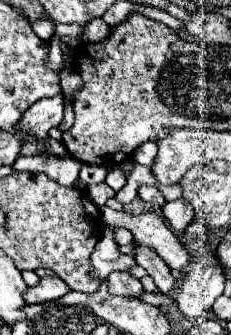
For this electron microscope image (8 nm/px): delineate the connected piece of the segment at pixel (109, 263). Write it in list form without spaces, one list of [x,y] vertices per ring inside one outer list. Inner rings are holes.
[[[104,229],[100,235],[100,241],[96,243],[96,249],[90,257],[92,261],[92,273],[96,273],[96,277],[106,279],[108,273],[112,271],[128,271],[130,267],[136,265],[132,255],[120,255],[118,253],[118,245],[114,243],[114,233],[110,229]]]

